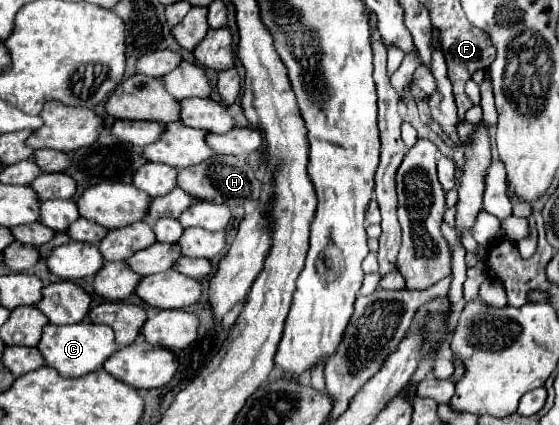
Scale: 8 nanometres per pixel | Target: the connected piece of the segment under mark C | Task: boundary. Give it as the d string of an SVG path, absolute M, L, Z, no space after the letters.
M75 323L67 327L59 325L45 325L43 337L37 343L39 353L43 353L45 365L55 369L63 377L81 377L85 373L91 373L99 369L105 359L117 351L113 329L107 325L93 325L93 323Z

